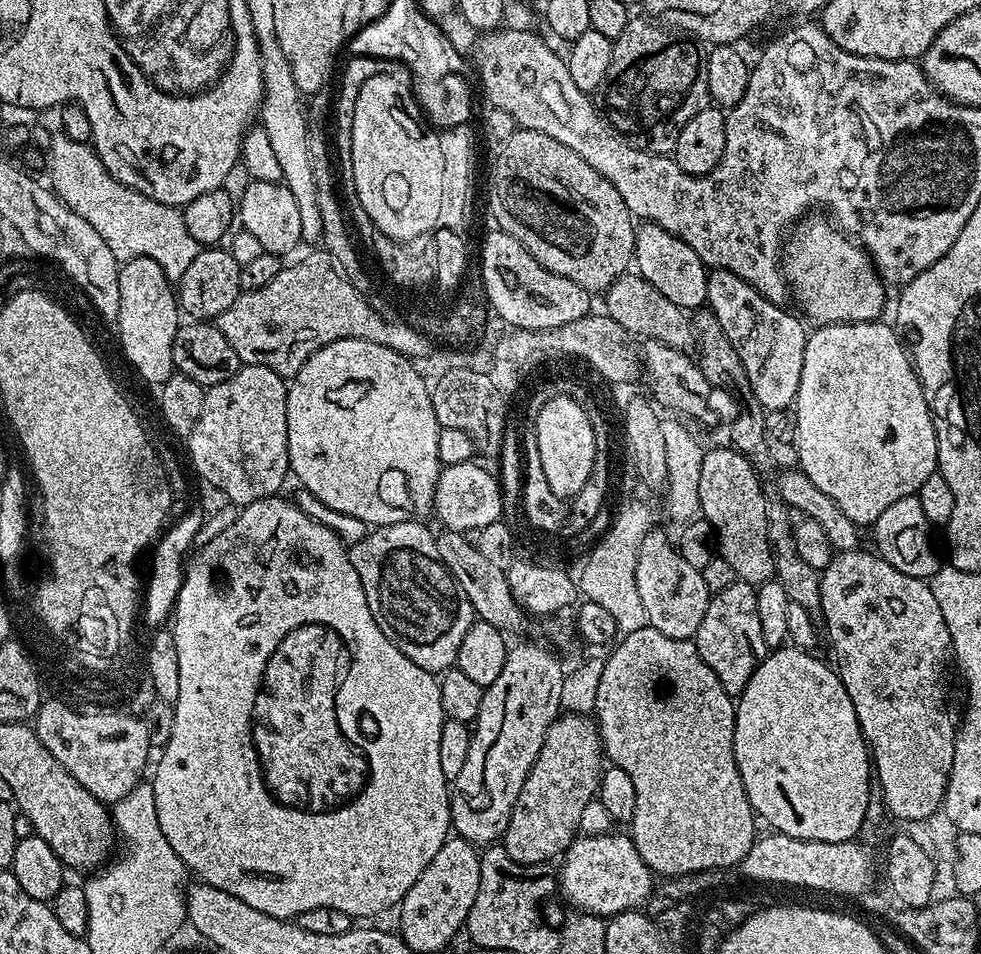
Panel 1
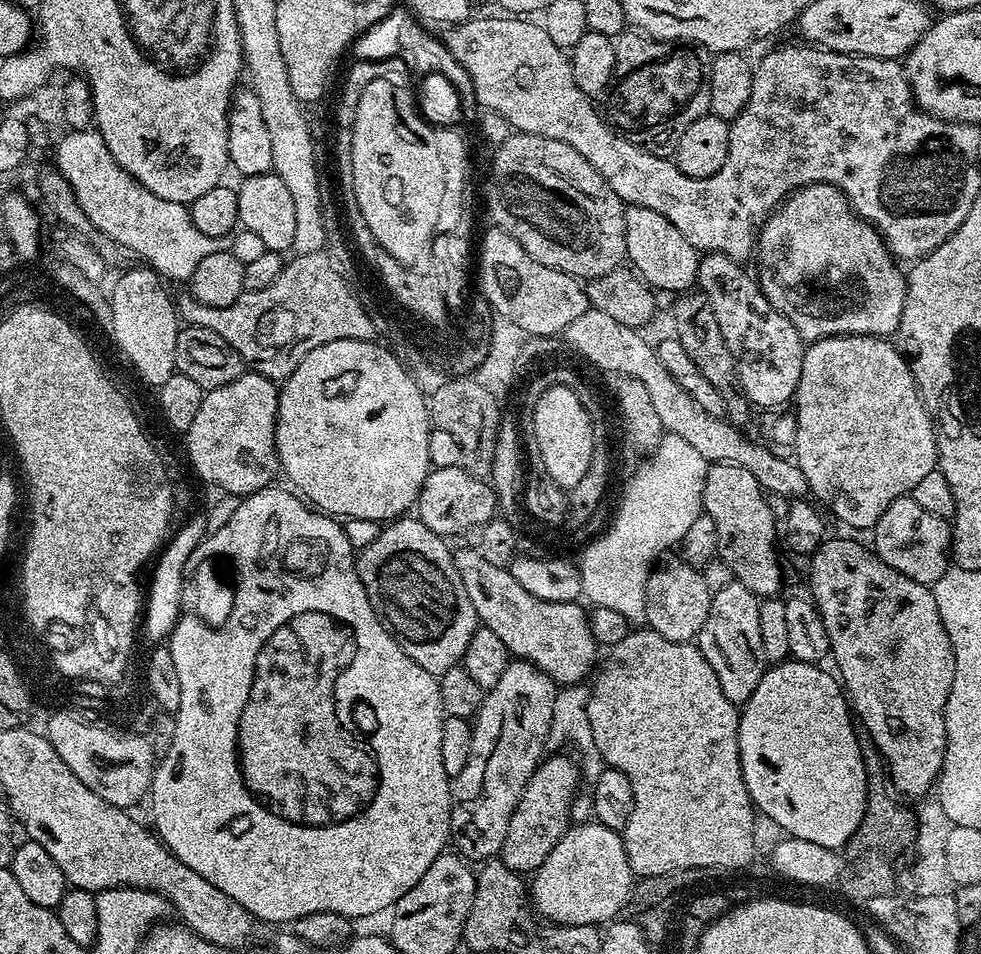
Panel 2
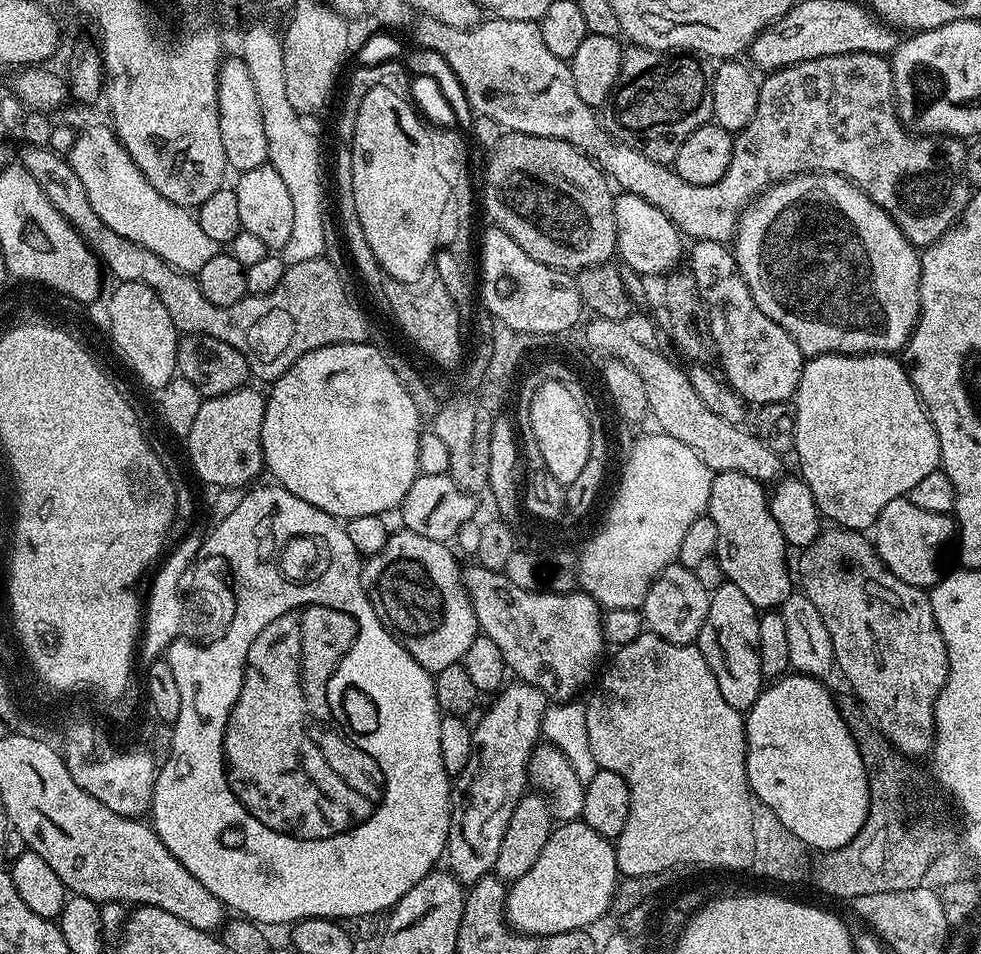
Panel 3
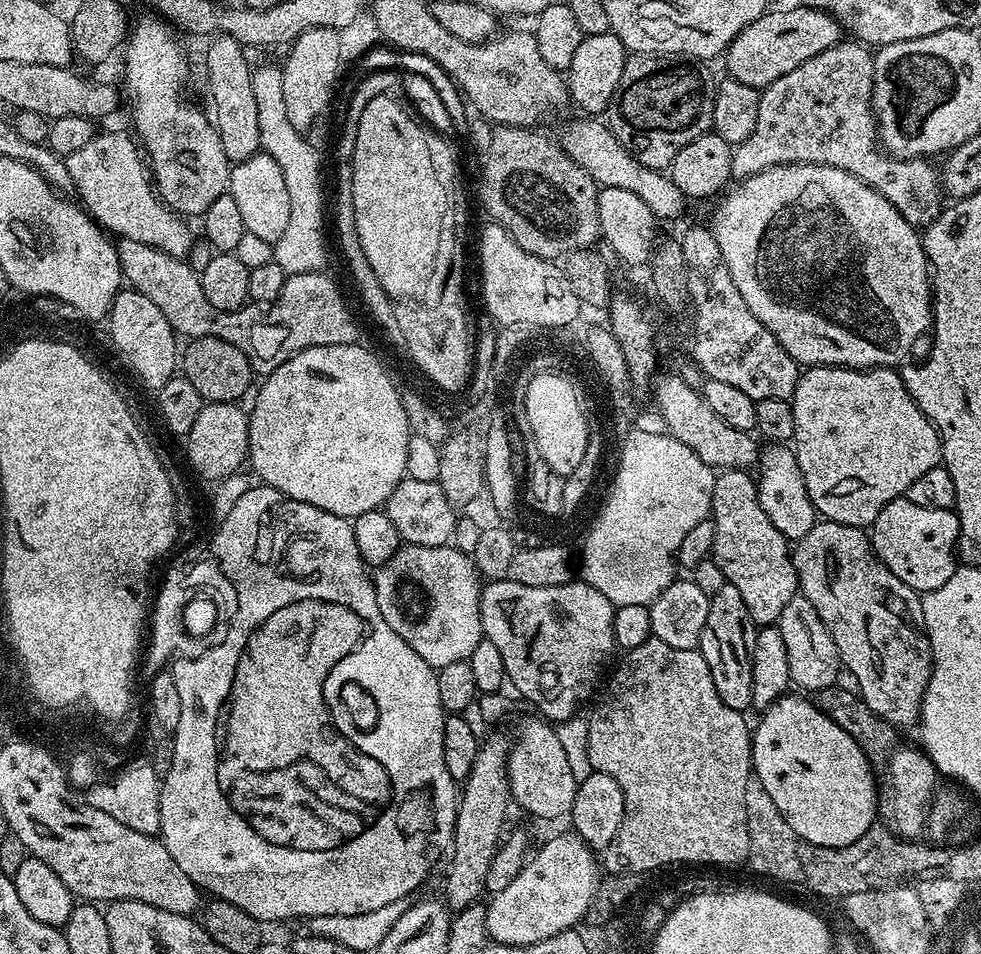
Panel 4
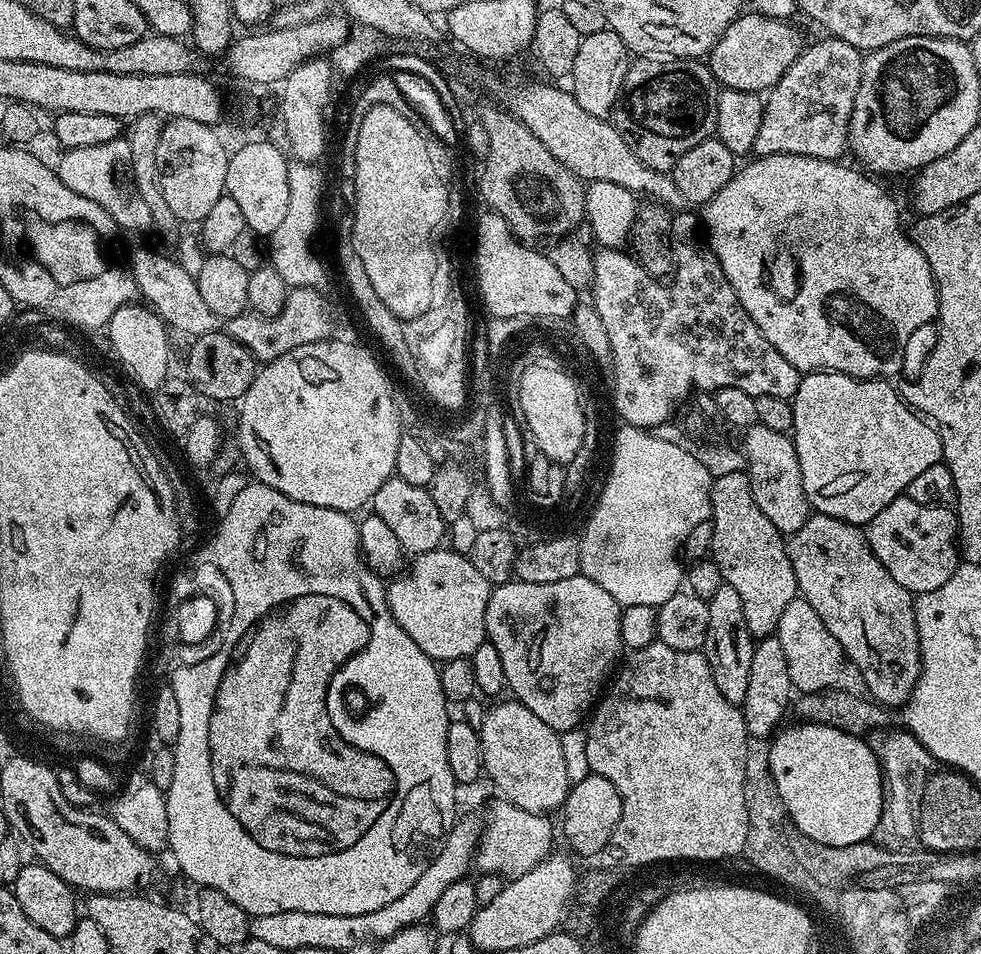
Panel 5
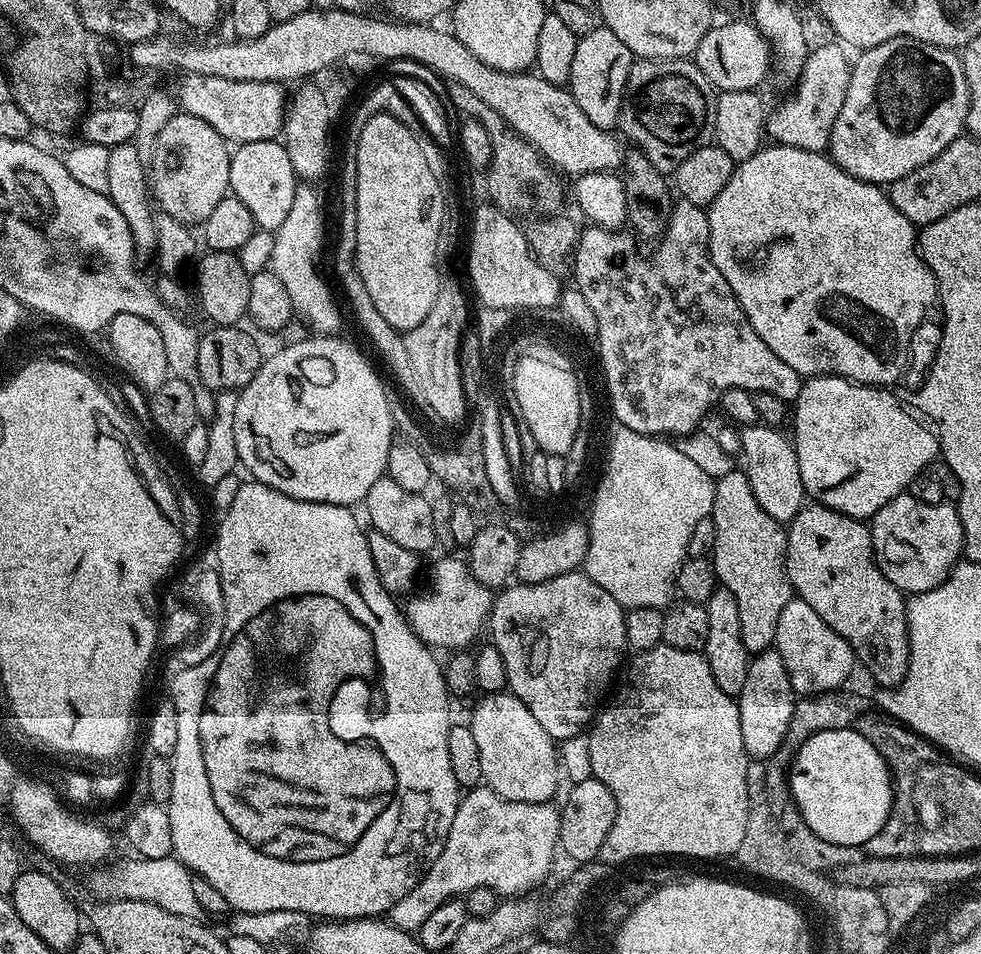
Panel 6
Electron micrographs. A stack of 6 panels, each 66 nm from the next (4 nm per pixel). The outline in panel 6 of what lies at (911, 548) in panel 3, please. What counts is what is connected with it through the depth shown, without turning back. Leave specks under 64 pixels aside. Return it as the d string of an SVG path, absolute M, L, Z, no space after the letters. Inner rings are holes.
M905 494L886 502L886 506L870 518L876 566L905 594L937 588L956 567L964 550L964 531L957 505L952 502L927 504L912 495Z

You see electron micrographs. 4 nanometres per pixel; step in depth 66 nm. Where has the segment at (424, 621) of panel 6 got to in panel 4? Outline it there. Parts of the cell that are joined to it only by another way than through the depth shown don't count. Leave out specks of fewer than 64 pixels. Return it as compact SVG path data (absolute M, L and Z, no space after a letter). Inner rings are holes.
M401 543L390 562L375 569L374 583L382 618L434 669L468 660L483 637L480 621L482 577L471 555L453 546L414 546Z

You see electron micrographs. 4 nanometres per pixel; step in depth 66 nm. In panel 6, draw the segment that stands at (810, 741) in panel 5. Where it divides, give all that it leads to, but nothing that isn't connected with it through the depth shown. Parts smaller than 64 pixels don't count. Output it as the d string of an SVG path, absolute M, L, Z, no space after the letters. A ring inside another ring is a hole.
M855 727L822 730L806 739L792 759L786 784L790 792L792 788L791 799L796 802L806 826L826 842L860 848L870 838L874 838L878 830L882 830L894 812L894 781L888 769L888 761L882 754L878 754L869 740L856 732Z

